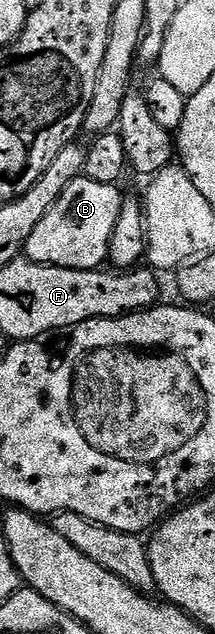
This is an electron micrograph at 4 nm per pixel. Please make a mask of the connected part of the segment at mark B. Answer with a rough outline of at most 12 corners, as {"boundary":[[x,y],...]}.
{"boundary":[[70,181],[23,254],[94,271],[108,263],[125,196]]}

